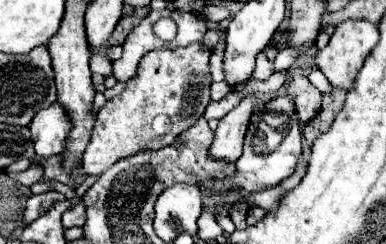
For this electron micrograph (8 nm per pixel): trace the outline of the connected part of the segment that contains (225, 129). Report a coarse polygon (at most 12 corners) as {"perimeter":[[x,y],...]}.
{"perimeter":[[255,96],[219,120],[209,158],[235,162]]}

